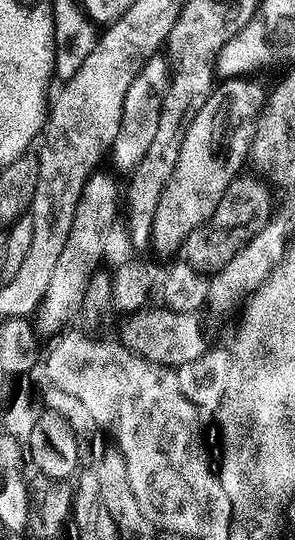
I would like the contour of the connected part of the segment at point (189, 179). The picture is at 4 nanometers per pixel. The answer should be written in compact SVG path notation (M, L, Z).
M252 76L226 78L213 86L206 104L194 116L190 128L186 128L182 148L178 148L178 164L174 164L174 172L154 212L151 245L154 250L156 246L158 253L172 254L175 250L177 253L190 232L212 215L226 188L245 169L252 152L256 122L266 105L266 90L254 79Z

